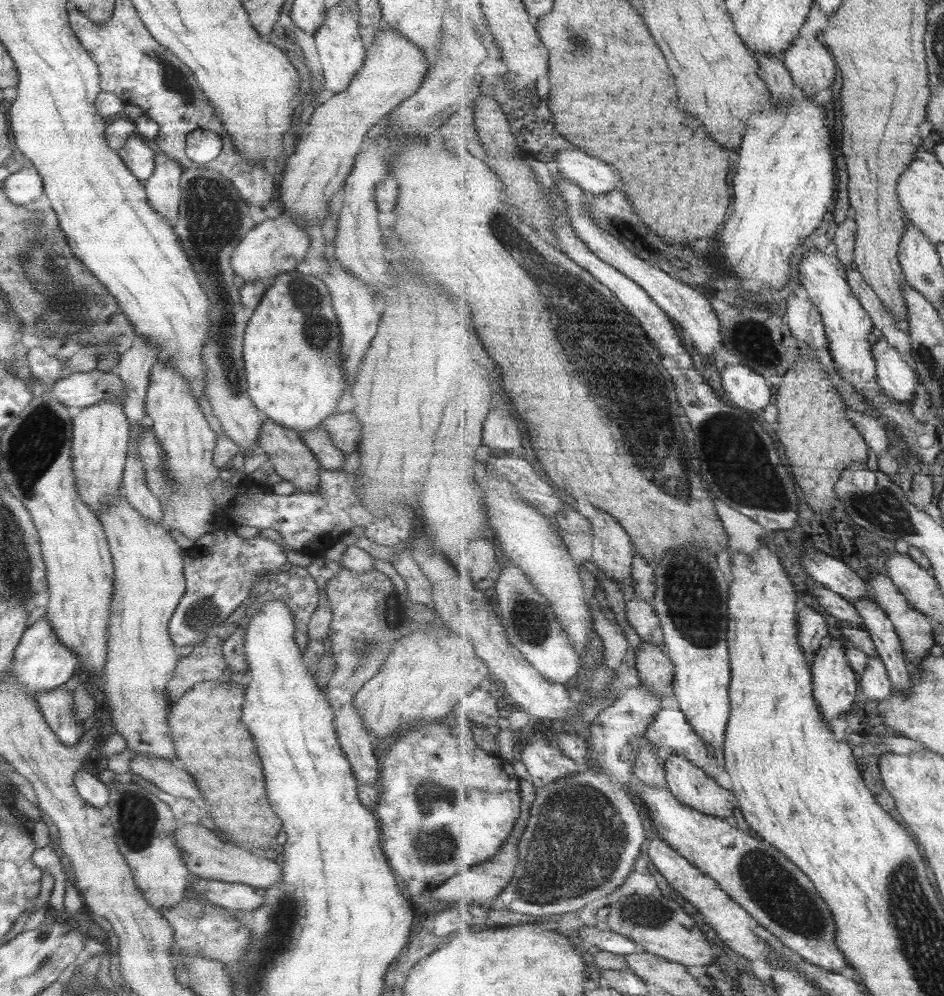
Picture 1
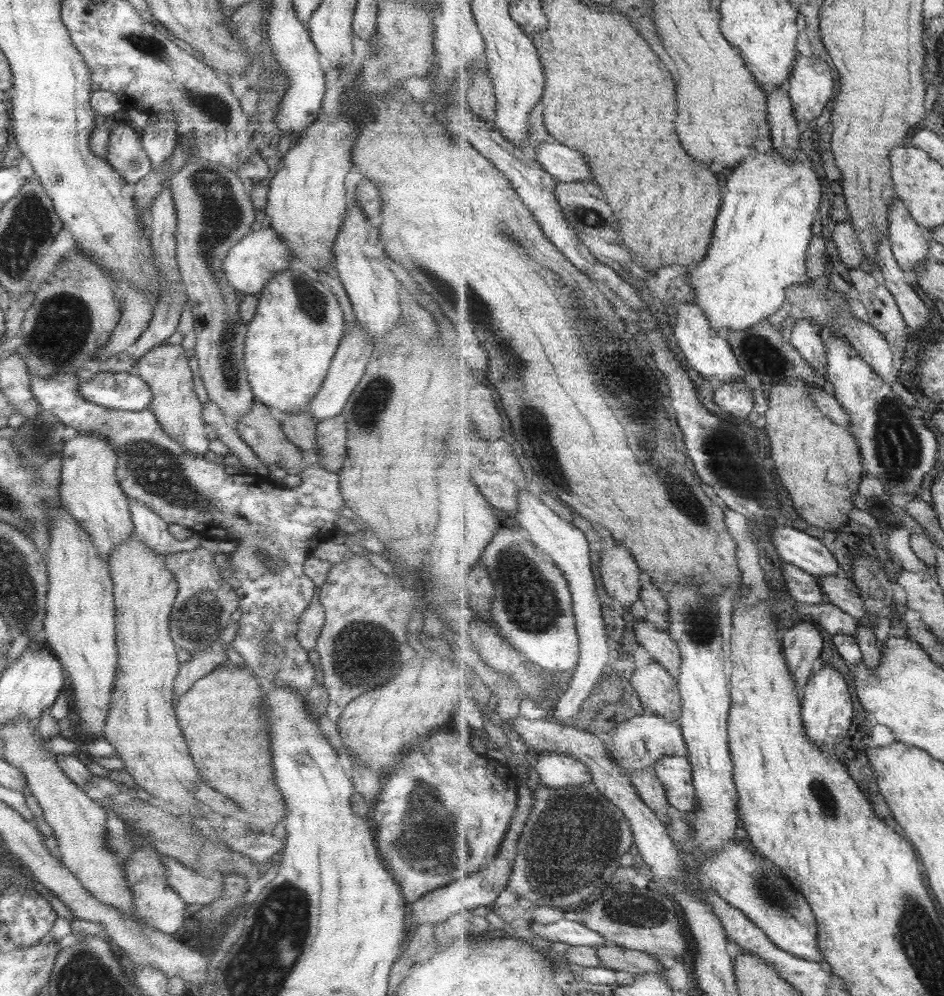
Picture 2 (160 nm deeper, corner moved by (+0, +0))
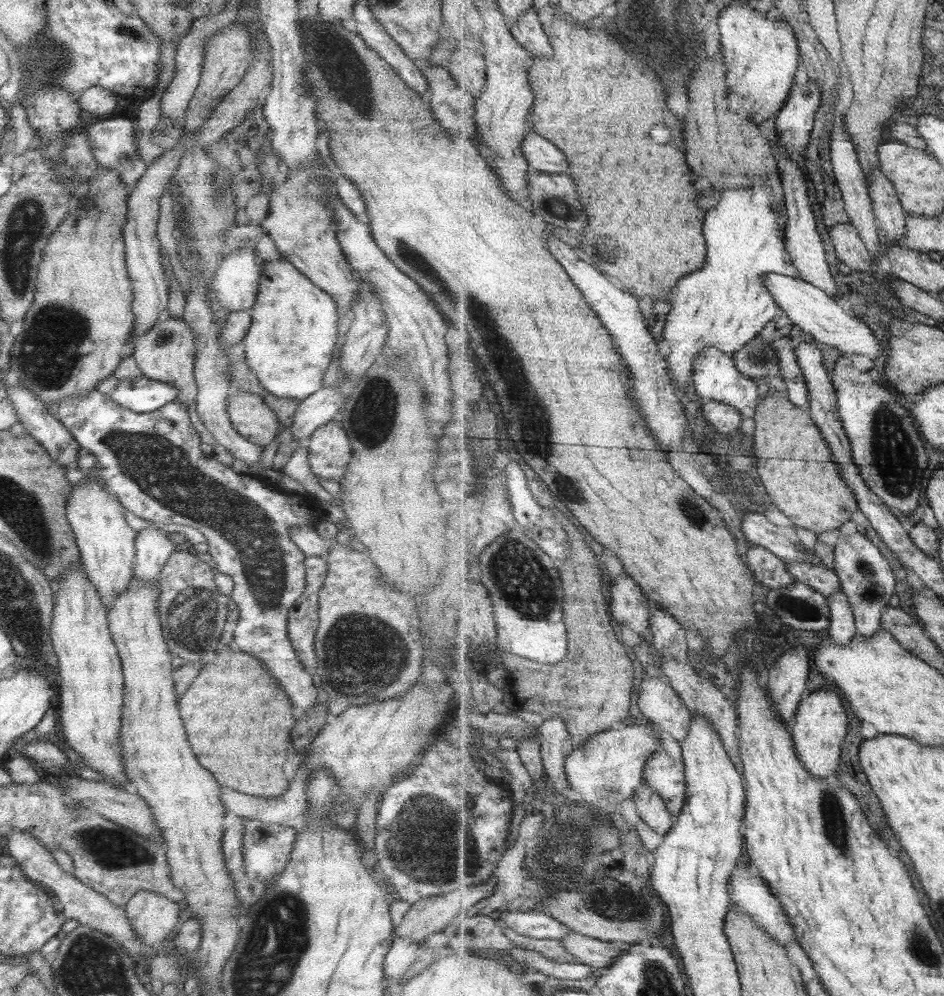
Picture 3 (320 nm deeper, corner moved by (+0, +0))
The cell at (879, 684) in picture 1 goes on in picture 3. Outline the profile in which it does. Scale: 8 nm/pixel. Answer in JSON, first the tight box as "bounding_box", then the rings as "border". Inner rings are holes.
{"bounding_box":[834,529,897,636],"border":[[[858,529],[842,530],[834,546],[834,571],[842,582],[842,590],[847,594],[854,612],[856,627],[859,635],[873,636],[881,626],[881,618],[885,608],[895,594],[897,578],[893,576],[893,568],[889,560],[881,554],[881,550]]]}

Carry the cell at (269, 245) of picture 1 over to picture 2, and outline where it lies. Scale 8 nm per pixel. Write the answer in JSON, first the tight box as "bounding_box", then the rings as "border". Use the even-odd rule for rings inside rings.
{"bounding_box":[222,226,291,325],"border":[[[270,226],[257,231],[248,231],[227,251],[223,259],[222,271],[229,286],[233,287],[233,291],[240,295],[238,315],[243,324],[246,325],[253,318],[257,295],[261,293],[265,282],[273,274],[289,268],[291,258],[290,250],[282,240],[278,239],[278,235]]]}

